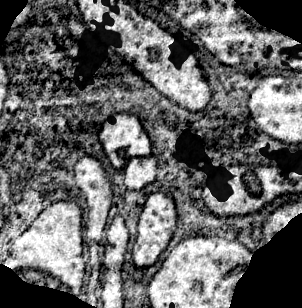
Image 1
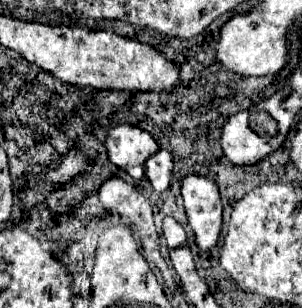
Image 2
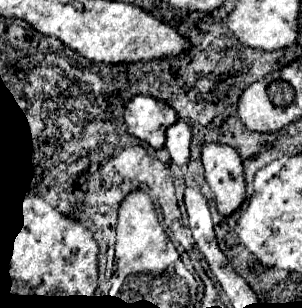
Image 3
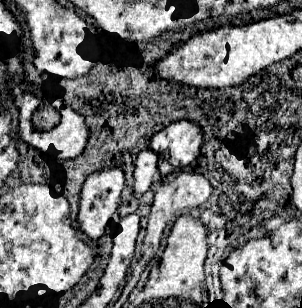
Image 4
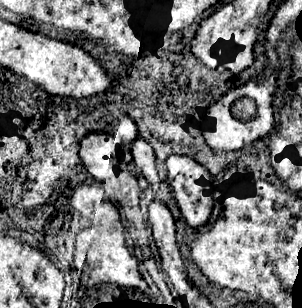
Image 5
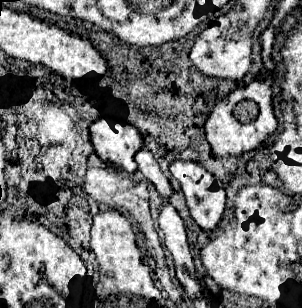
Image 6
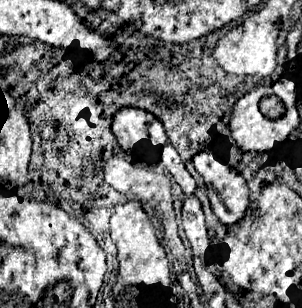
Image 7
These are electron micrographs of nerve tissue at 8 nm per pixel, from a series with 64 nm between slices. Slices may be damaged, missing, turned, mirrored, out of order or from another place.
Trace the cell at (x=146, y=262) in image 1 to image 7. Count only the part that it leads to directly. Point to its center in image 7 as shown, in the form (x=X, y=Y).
(x=229, y=192)

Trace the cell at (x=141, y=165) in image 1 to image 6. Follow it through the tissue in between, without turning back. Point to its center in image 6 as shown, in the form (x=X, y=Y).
(x=147, y=164)

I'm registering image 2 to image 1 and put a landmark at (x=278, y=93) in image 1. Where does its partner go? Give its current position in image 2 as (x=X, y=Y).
(x=245, y=34)

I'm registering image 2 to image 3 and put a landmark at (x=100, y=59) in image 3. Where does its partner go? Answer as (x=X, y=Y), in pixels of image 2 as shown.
(x=79, y=87)

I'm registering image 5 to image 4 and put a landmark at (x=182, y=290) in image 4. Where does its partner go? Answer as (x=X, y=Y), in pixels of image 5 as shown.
(x=104, y=278)

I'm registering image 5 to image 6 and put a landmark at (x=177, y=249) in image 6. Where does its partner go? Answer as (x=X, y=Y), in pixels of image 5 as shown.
(x=164, y=240)

